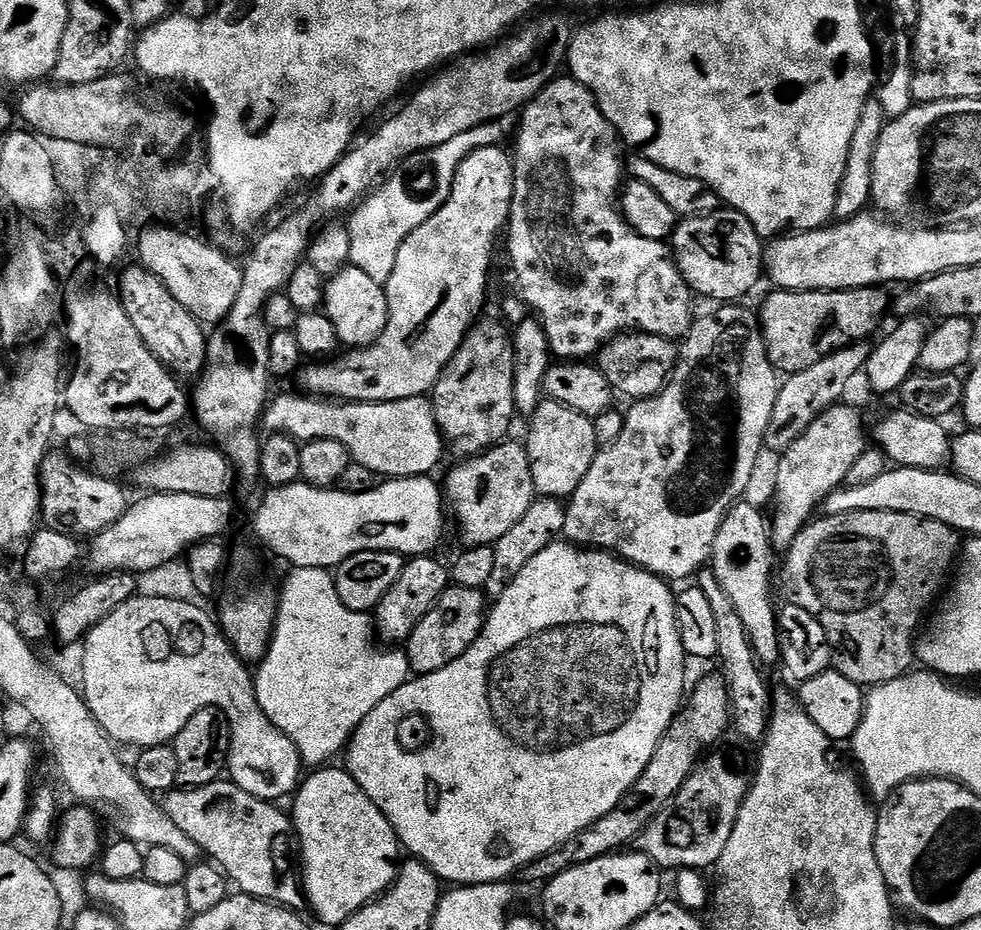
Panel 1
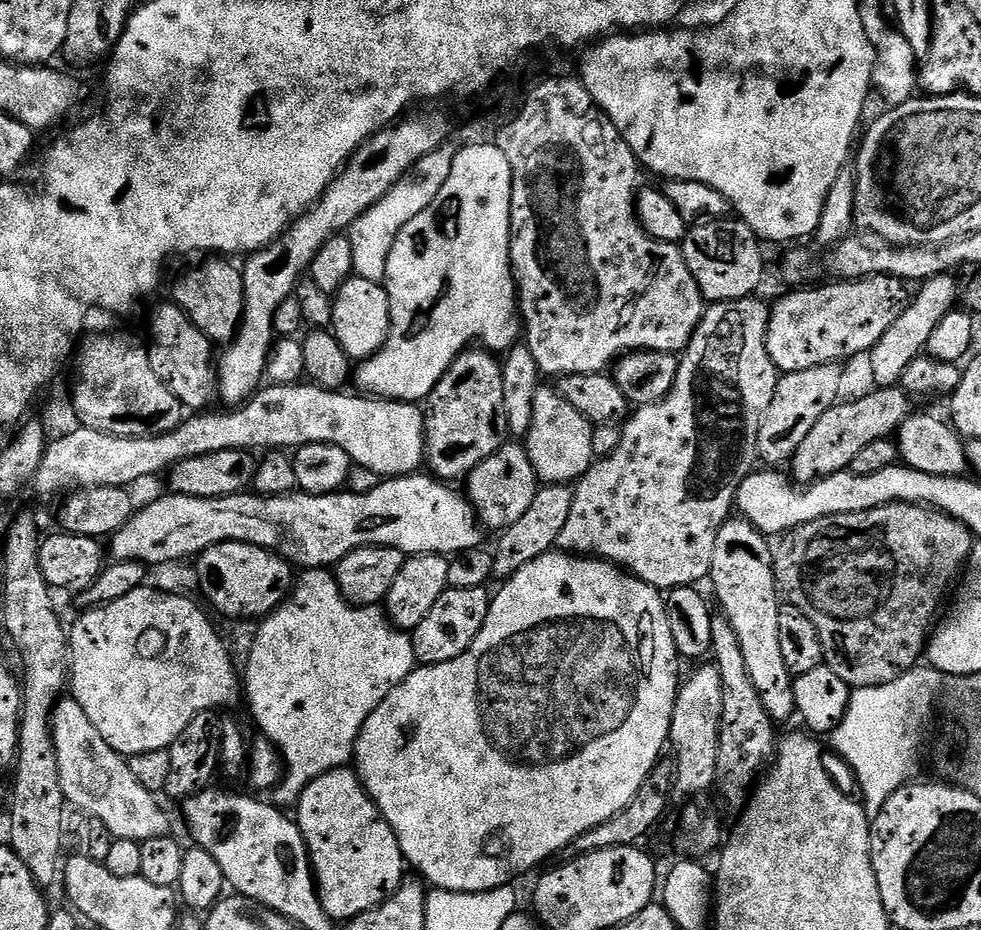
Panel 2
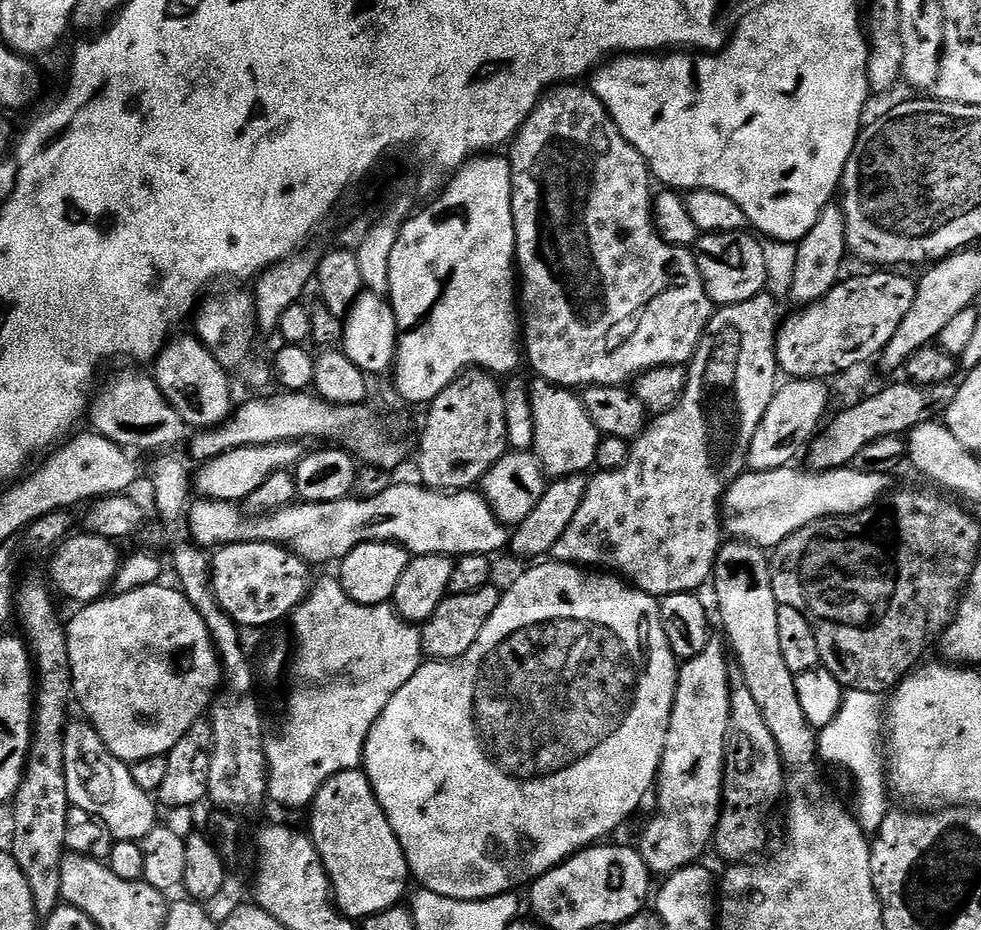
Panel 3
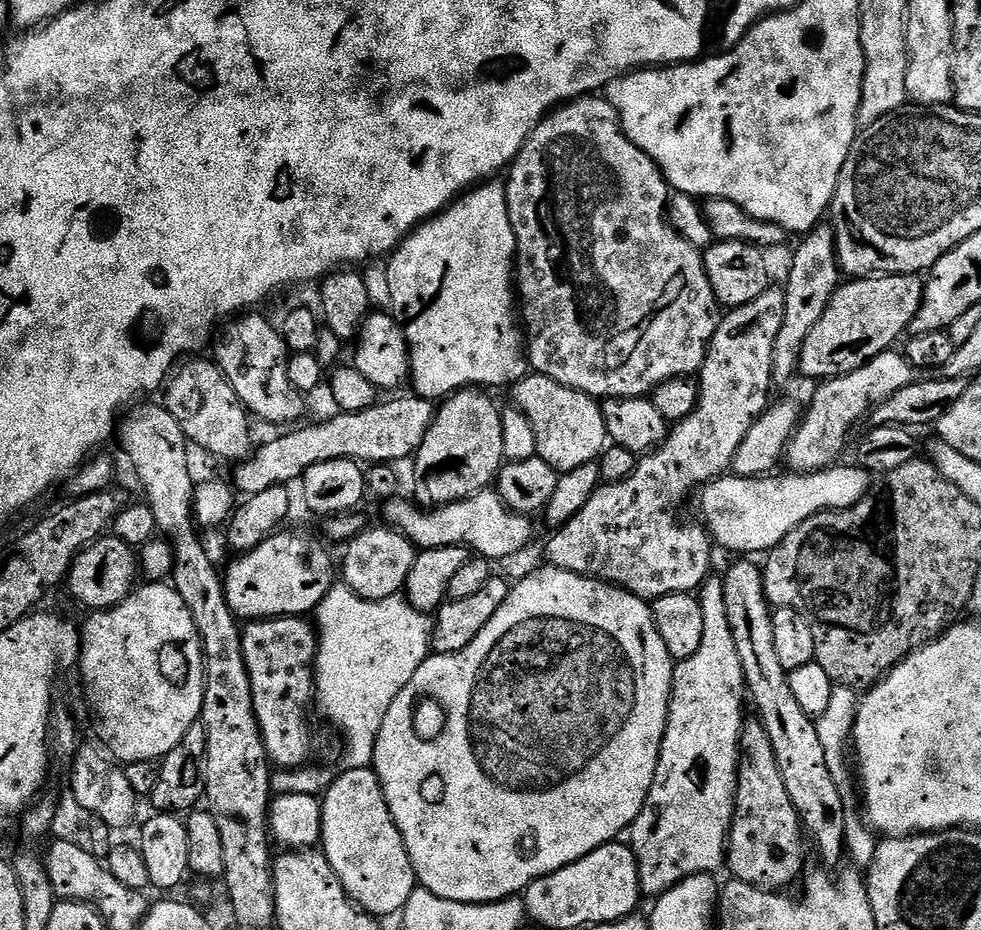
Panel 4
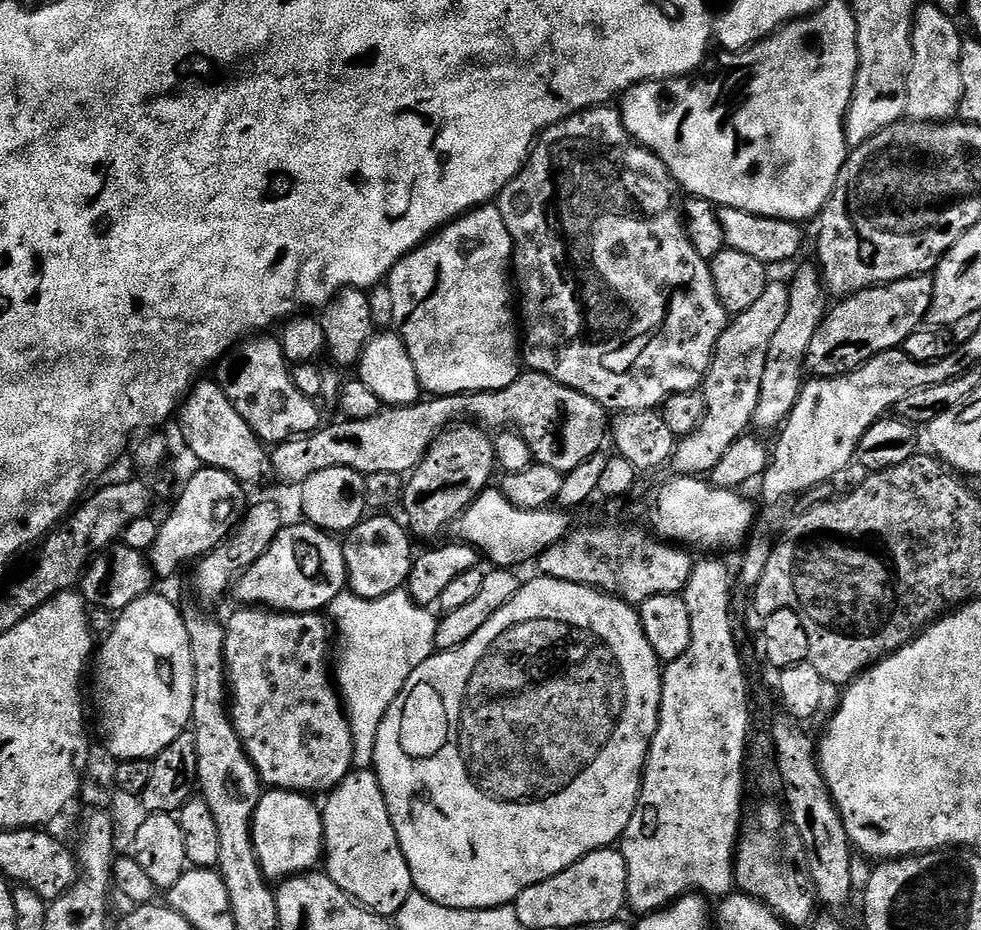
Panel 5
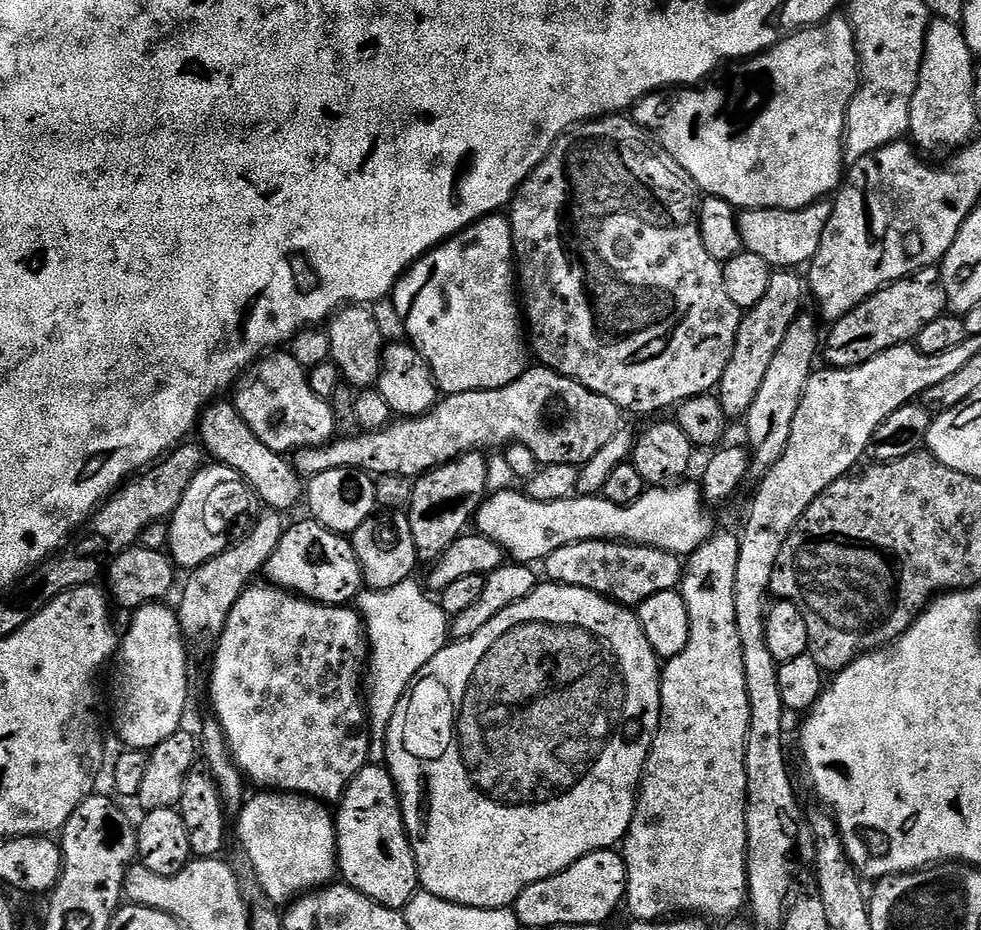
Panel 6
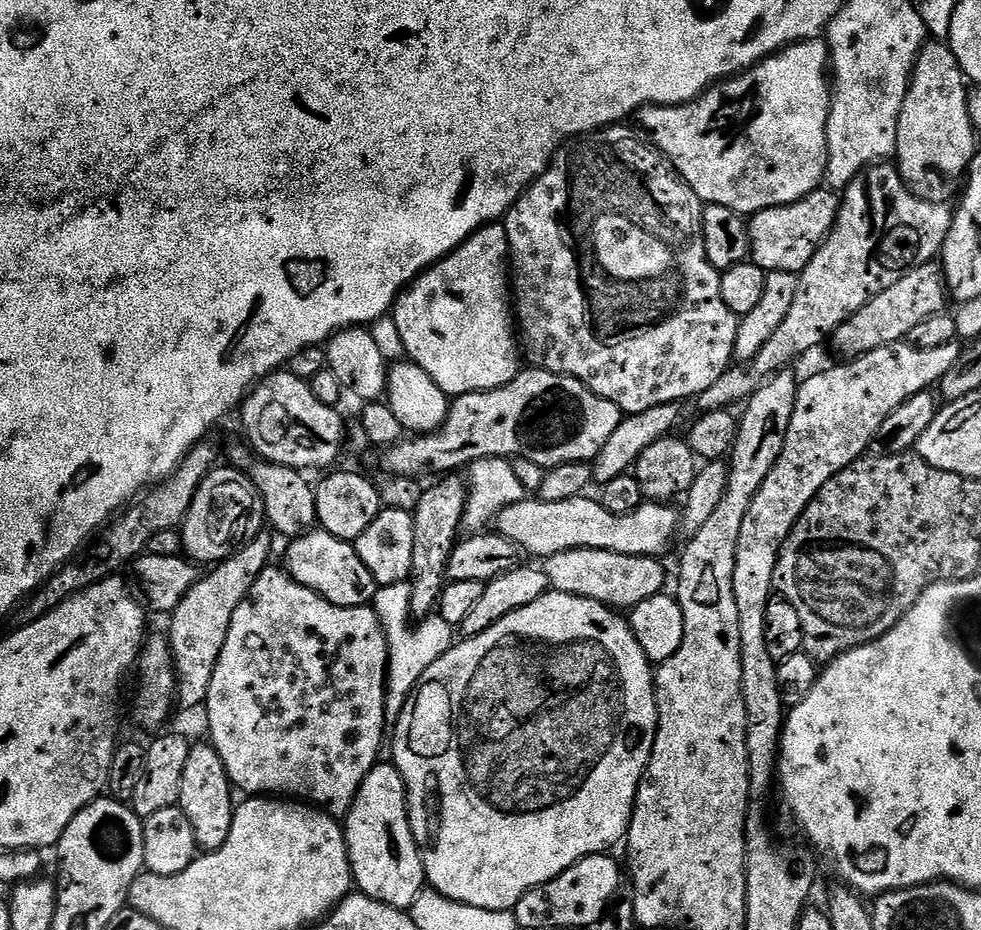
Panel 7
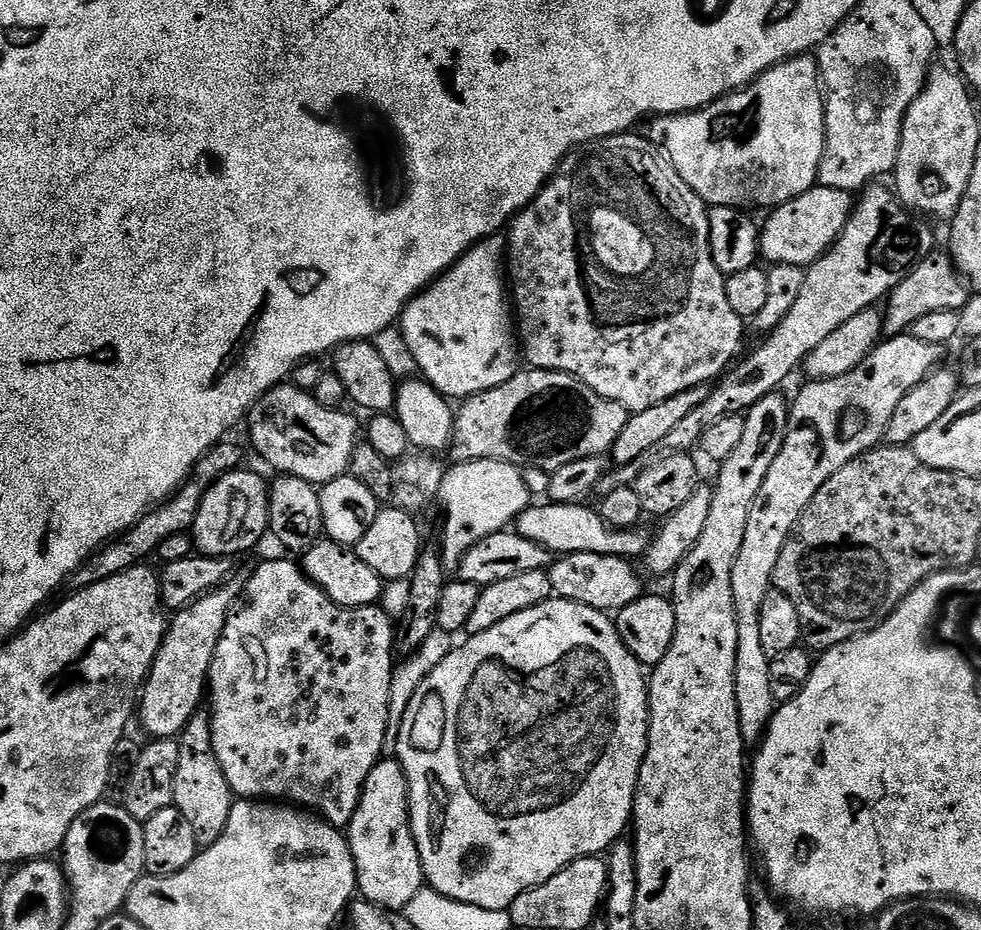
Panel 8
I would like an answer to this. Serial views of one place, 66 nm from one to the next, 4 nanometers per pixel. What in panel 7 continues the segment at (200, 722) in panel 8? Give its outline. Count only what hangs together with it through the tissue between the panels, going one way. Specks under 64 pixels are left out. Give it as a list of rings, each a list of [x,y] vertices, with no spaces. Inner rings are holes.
[[[211,743],[192,744],[190,756],[186,758],[186,770],[182,770],[179,808],[184,811],[194,829],[197,849],[207,854],[216,852],[230,838],[230,826],[234,811],[234,785],[226,774],[226,766]]]

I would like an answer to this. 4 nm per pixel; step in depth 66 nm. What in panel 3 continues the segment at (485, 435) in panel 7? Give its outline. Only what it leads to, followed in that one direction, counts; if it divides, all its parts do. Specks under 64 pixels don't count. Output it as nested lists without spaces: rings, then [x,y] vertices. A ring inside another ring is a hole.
[[[533,379],[530,384],[534,410],[534,442],[532,448],[540,467],[549,477],[578,476],[587,473],[596,463],[598,446],[602,439],[590,414],[586,414],[583,399],[575,391]],[[303,443],[267,444],[266,446],[246,446],[223,452],[212,460],[203,461],[194,472],[194,488],[206,500],[230,500],[242,502],[270,478],[270,474],[278,474],[295,469],[296,463],[303,460],[306,448]]]

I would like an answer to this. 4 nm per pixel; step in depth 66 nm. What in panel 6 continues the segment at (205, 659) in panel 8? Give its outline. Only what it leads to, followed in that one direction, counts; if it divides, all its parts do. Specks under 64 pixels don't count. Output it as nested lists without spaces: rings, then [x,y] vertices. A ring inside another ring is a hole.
[[[261,511],[246,535],[239,537],[222,554],[187,573],[188,581],[184,584],[184,593],[180,596],[180,608],[178,607],[180,630],[184,633],[185,641],[215,645],[224,633],[226,618],[230,618],[234,602],[238,602],[241,594],[263,573],[266,562],[270,562],[270,554],[278,550],[278,542],[282,542],[286,527],[284,520],[281,513]]]

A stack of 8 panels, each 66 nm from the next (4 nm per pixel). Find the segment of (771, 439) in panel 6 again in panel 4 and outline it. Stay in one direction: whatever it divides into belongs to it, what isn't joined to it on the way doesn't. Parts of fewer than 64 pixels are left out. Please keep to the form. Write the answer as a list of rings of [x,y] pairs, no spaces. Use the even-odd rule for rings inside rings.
[[[824,222],[803,237],[792,256],[792,265],[788,268],[788,281],[782,284],[786,298],[786,314],[782,318],[782,330],[774,342],[772,355],[772,378],[777,385],[784,384],[800,367],[800,351],[806,342],[806,334],[818,326],[830,298],[842,283],[840,259],[836,257],[836,233],[831,223]]]

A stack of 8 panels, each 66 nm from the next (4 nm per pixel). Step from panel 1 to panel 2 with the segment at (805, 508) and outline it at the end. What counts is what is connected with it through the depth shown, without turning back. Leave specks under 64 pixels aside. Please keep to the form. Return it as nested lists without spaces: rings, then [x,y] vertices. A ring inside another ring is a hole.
[[[898,386],[871,391],[857,400],[837,402],[818,418],[818,423],[810,429],[810,434],[806,434],[802,446],[798,446],[790,461],[790,476],[797,485],[814,484],[825,476],[851,469],[856,455],[870,446],[870,442],[889,439],[900,431],[902,422],[906,422],[913,411],[913,401]]]

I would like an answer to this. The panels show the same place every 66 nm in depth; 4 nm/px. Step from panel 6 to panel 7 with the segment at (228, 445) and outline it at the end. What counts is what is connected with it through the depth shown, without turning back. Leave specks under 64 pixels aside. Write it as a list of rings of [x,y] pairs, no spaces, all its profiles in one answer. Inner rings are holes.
[[[247,447],[236,448],[232,452],[231,467],[246,470],[248,477],[254,482],[258,494],[264,503],[264,515],[273,533],[295,538],[304,536],[317,527],[316,518],[316,493],[313,485],[308,485],[308,480],[303,471],[295,468],[287,468],[281,464],[269,464],[267,462],[255,462],[254,456]]]

